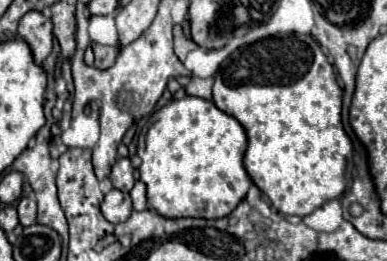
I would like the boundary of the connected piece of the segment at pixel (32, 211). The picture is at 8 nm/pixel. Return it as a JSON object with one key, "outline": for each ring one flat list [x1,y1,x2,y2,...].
{"outline":[[21,198,17,204,17,212,19,212,19,224,31,226,37,220,37,202,33,198]]}

